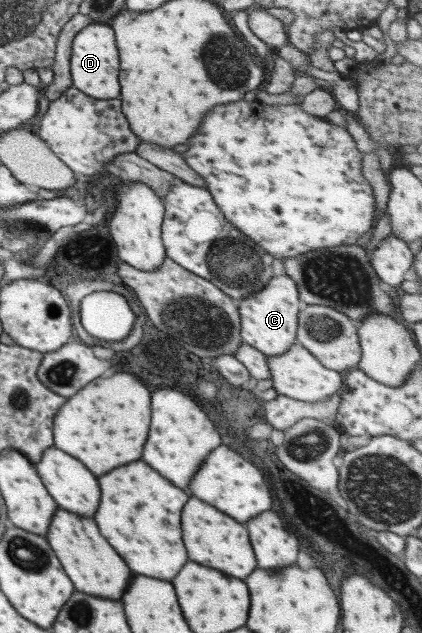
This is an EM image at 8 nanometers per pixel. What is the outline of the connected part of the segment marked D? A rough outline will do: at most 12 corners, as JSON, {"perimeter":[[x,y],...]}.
{"perimeter":[[89,23],[70,46],[72,87],[118,99],[112,28]]}

